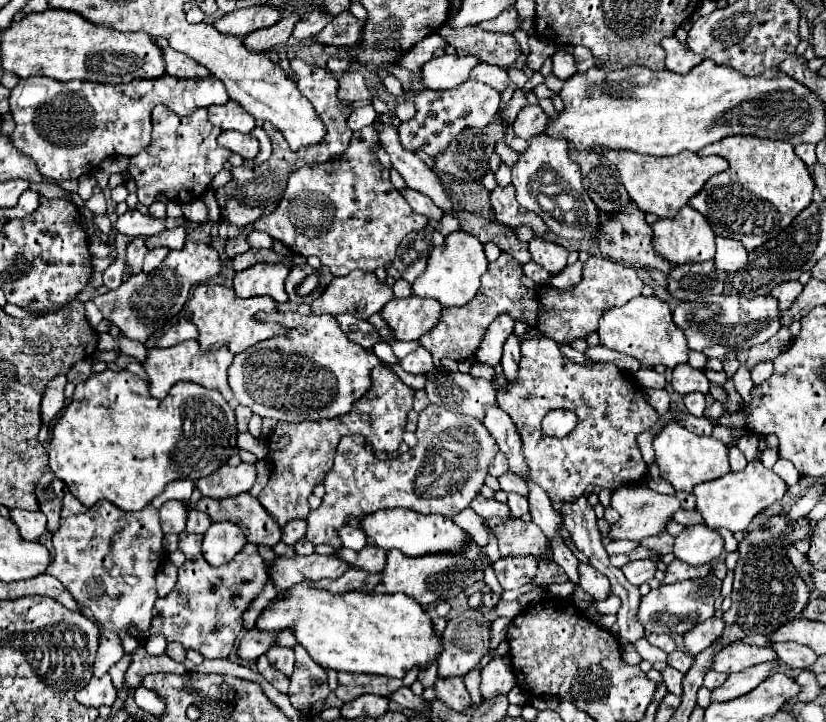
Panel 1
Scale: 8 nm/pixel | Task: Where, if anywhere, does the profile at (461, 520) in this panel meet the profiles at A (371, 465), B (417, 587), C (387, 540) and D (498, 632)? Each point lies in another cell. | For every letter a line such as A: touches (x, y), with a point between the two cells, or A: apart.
A: touches (460, 511)
B: touches (476, 540)
C: touches (460, 527)
D: apart

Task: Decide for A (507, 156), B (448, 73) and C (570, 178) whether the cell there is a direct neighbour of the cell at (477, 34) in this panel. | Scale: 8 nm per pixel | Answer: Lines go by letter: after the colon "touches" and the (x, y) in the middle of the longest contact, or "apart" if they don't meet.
A: apart
B: touches (471, 54)
C: apart

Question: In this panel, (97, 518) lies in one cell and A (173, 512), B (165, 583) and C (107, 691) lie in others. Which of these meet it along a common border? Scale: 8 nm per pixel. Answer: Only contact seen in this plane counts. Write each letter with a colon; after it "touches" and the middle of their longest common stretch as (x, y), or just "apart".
A: touches (159, 522)
B: touches (155, 578)
C: touches (99, 676)

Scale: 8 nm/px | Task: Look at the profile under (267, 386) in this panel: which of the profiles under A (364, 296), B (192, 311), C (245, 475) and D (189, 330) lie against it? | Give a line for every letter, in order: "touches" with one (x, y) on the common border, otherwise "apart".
A: touches (325, 313)
B: touches (264, 322)
C: apart
D: apart

